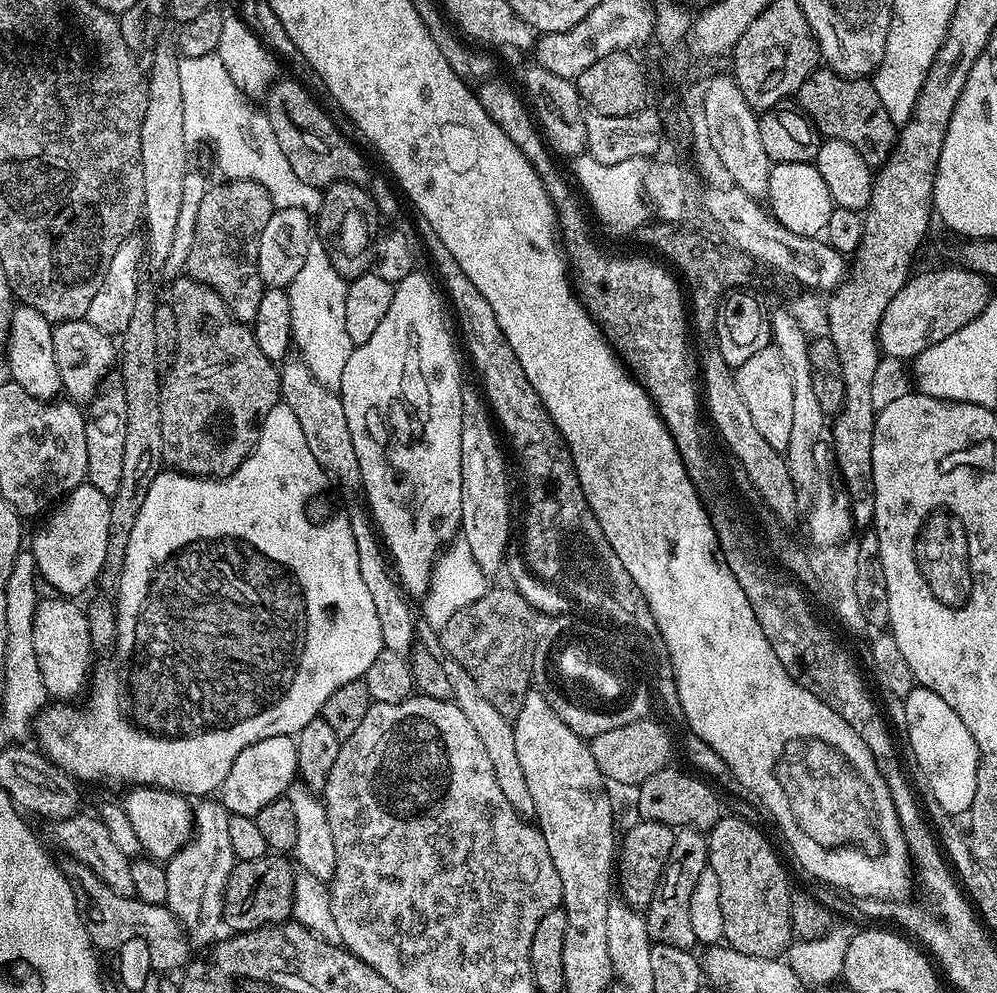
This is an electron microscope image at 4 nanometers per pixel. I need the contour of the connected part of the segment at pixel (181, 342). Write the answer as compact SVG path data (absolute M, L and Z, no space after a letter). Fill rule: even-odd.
M181 274L171 281L172 298L170 305L177 318L178 324L178 340L177 352L173 358L172 366L167 372L163 373L161 388L161 434L162 434L162 450L163 463L169 469L184 473L185 476L198 476L201 478L223 478L234 474L234 470L238 470L238 466L242 466L242 462L246 462L246 458L256 448L256 443L260 437L260 427L262 422L266 422L266 414L270 414L270 410L274 410L276 404L281 403L280 398L280 369L270 358L266 358L262 354L262 350L258 350L258 342L254 338L251 327L243 320L237 320L236 315L226 306L226 302L222 302L222 298L210 286L206 286L202 282L192 279L187 274Z

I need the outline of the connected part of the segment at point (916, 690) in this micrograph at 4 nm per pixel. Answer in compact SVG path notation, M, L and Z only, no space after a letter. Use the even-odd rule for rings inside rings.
M915 686L902 700L904 705L904 728L908 731L908 748L916 759L916 768L924 775L924 784L935 804L953 814L967 813L974 802L976 785L981 779L980 747L974 742L966 722L942 702L934 690Z

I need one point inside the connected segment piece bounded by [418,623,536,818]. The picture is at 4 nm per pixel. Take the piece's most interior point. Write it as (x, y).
(494, 730)

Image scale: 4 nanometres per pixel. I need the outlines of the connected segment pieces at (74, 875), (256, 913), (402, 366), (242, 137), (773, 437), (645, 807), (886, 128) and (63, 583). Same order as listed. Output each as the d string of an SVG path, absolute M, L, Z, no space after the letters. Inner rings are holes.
M68 862L63 865L63 870L68 875L68 881L74 890L76 905L80 911L80 917L84 920L86 934L90 934L92 939L93 948L118 950L126 942L141 940L150 950L152 964L161 974L179 973L189 963L188 933L164 904L147 904L137 899L135 895L118 894L113 888L103 884L90 869L82 864Z
M284 854L237 860L224 891L224 924L232 927L233 933L238 933L285 923L292 915L296 877L293 861Z
M415 270L406 278L394 284L394 302L390 302L390 310L386 310L386 318L382 318L378 330L366 338L364 344L357 344L350 354L350 362L346 362L346 370L342 370L342 382L338 395L342 402L342 410L346 410L346 422L350 426L350 438L354 438L354 454L358 454L359 483L364 484L364 492L368 495L366 508L374 521L374 527L390 557L395 579L401 589L409 597L423 598L431 584L433 568L438 557L444 551L444 544L457 539L462 518L462 390L465 381L460 381L460 360L456 357L456 344L452 341L452 332L448 329L448 320L444 317L444 304L432 285L428 276L423 276L420 270Z
M219 54L202 58L183 57L180 61L180 81L182 82L182 106L184 107L184 135L189 141L201 140L212 147L212 156L220 167L221 177L229 180L253 180L258 182L267 192L272 193L273 209L293 208L309 214L320 211L321 189L310 186L290 170L290 162L286 162L286 154L282 154L282 146L278 146L278 138L274 138L274 126L270 126L270 118L263 107L255 108L253 101L244 95L238 86L234 86L234 78L226 74L226 66L222 66Z
M774 346L758 350L746 362L742 362L740 368L735 369L738 394L742 394L742 402L746 404L746 410L750 412L750 418L754 420L754 426L758 428L758 434L766 440L774 451L784 454L788 451L790 442L790 422L794 422L794 390L790 386L790 374L782 362L782 354Z
M669 766L658 770L658 774L650 774L650 778L643 780L635 789L637 812L635 815L642 820L669 824L673 830L677 828L710 830L715 826L722 815L720 800L712 793L707 779L688 772L679 772L675 766Z
M824 66L809 76L798 93L799 111L803 112L821 137L830 140L850 142L858 154L862 154L862 162L876 170L888 161L892 148L896 145L898 125L886 114L886 106L882 106L882 98L878 98L878 90L864 78L839 76L831 68Z
M82 483L59 501L58 507L47 517L49 520L37 530L30 550L36 559L39 579L43 583L45 580L53 593L76 598L79 592L97 583L102 564L106 562L107 535L110 533L109 501L102 490L94 490L92 484Z

